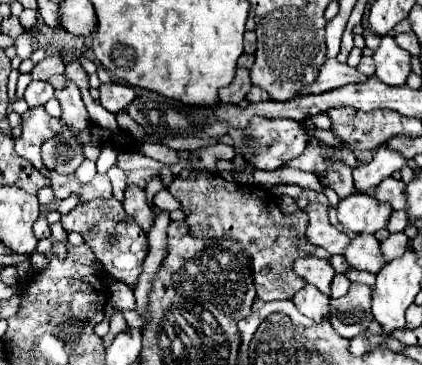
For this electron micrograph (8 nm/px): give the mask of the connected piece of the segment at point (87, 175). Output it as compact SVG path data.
M85 159L82 164L76 170L77 178L81 184L86 184L94 177L93 172L96 172L95 162Z

